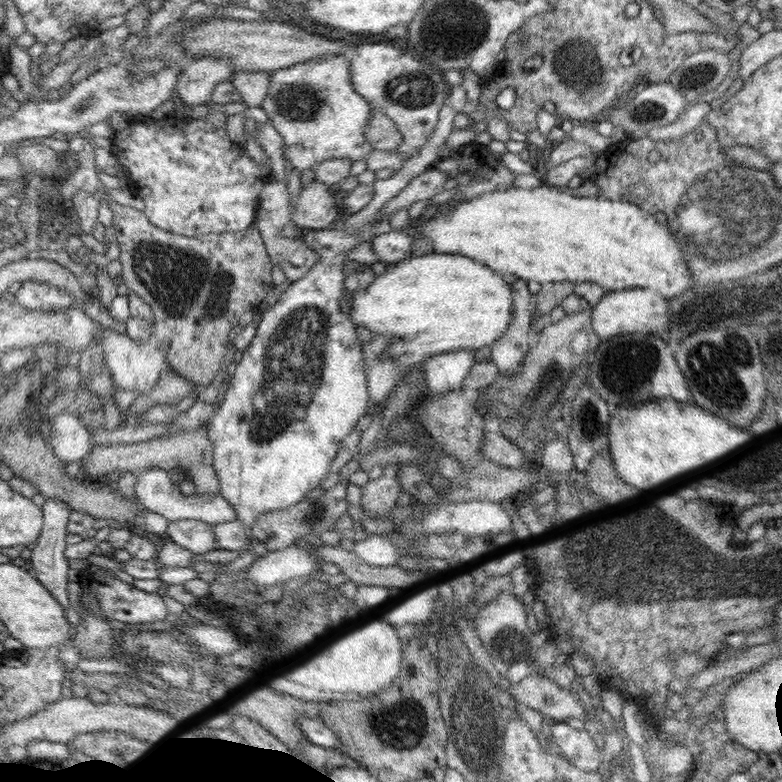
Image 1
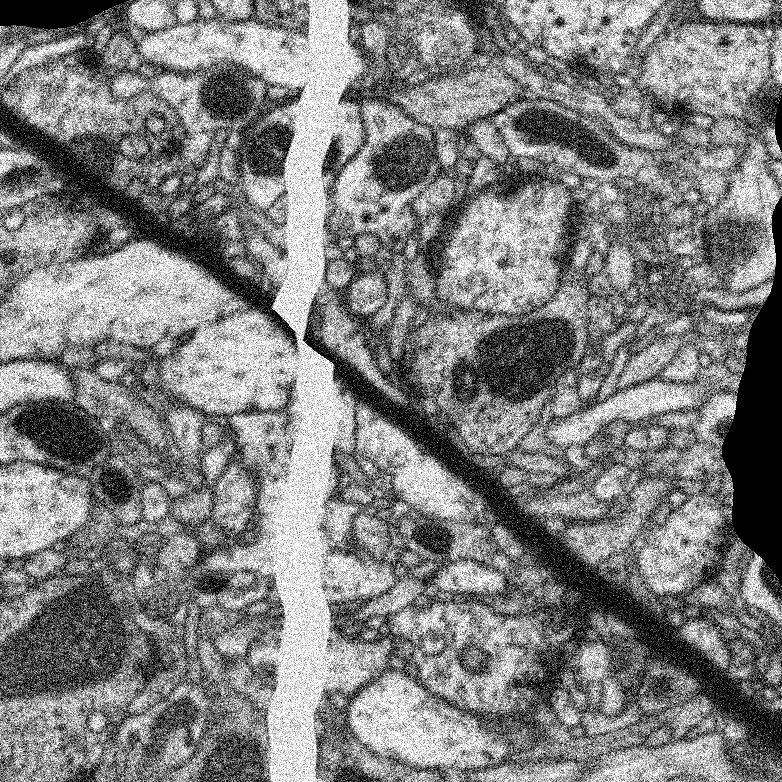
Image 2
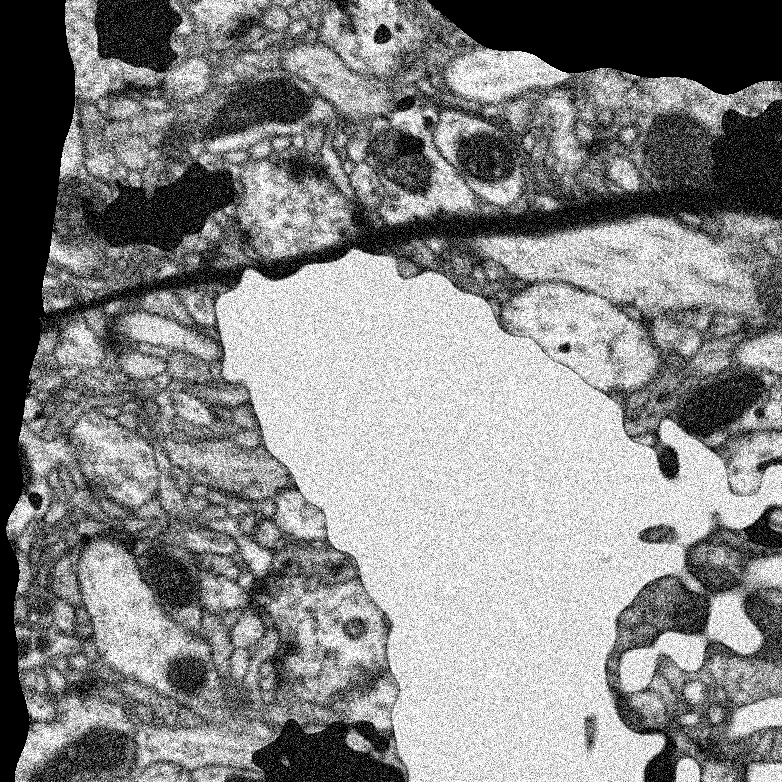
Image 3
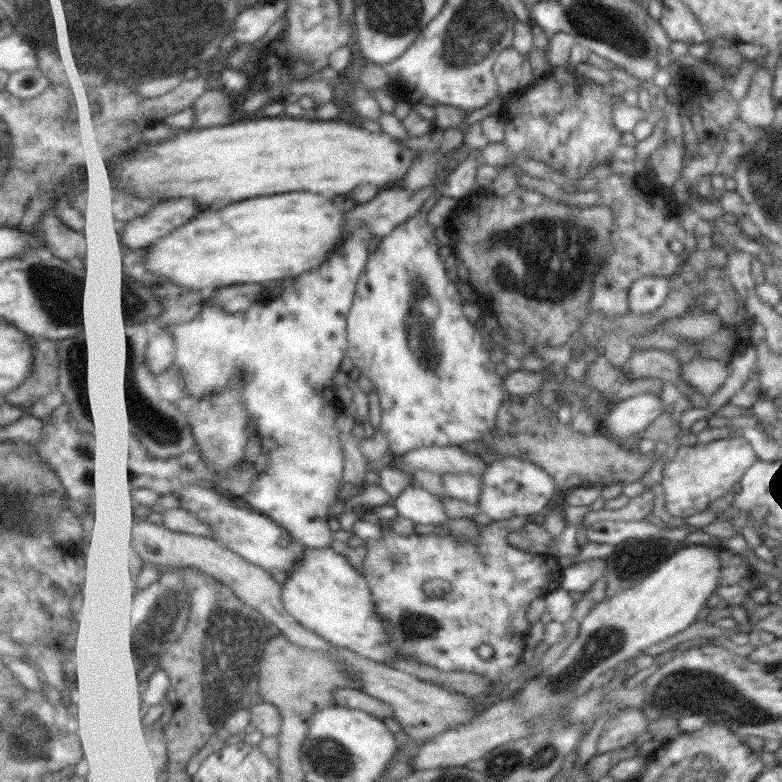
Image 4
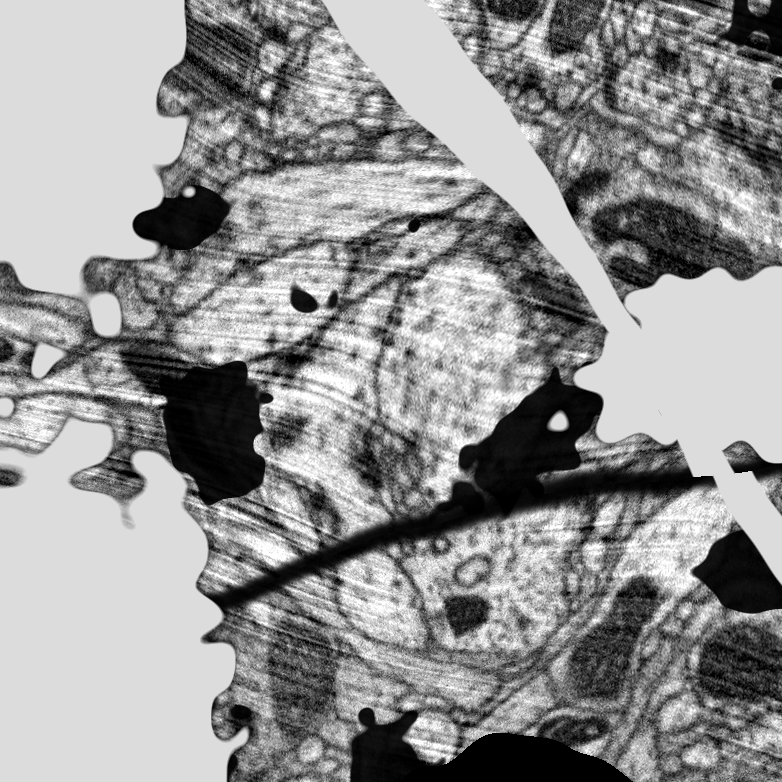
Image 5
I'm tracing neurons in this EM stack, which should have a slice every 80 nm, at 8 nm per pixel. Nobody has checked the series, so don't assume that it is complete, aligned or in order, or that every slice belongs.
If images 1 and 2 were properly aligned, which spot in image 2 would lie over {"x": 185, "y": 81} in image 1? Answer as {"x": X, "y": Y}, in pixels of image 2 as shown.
{"x": 501, "y": 133}

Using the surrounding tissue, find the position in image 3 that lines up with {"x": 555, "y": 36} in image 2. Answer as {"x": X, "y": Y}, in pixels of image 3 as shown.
{"x": 262, "y": 5}

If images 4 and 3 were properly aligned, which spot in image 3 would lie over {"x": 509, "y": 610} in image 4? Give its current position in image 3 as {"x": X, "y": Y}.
{"x": 290, "y": 634}

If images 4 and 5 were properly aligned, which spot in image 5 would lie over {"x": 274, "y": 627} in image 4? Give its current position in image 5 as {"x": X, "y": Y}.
{"x": 345, "y": 642}

